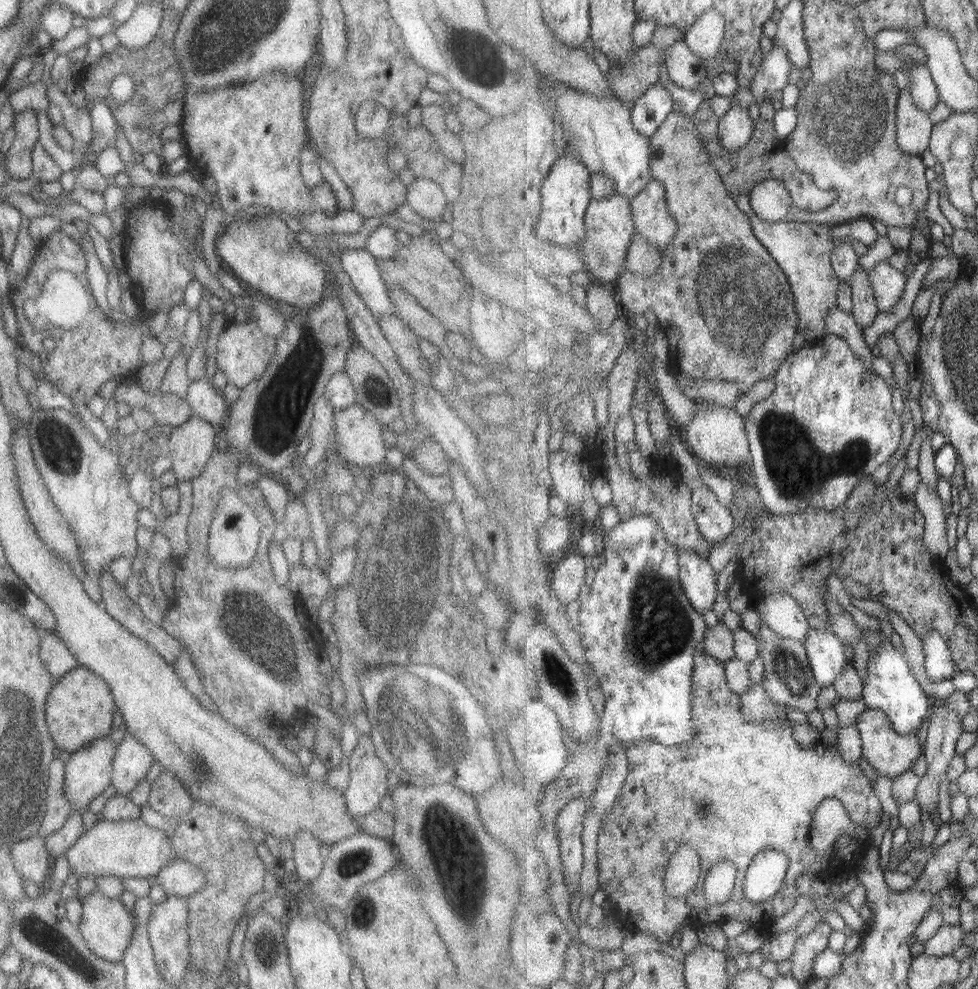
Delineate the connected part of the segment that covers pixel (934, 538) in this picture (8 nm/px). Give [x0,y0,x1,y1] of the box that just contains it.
[914,482,950,558]

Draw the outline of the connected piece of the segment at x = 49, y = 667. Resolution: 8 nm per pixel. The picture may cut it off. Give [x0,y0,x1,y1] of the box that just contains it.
[38,632,75,683]

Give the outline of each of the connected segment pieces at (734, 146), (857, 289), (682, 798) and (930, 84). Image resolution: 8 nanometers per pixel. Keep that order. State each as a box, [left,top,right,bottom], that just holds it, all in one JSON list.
[[718,98,755,151],[850,262,881,330],[597,649,883,942],[907,63,941,113]]

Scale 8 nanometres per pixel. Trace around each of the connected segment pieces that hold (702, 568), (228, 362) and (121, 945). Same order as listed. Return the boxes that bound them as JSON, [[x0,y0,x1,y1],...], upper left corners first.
[[678,548,719,614],[216,319,275,389],[78,892,134,963]]

